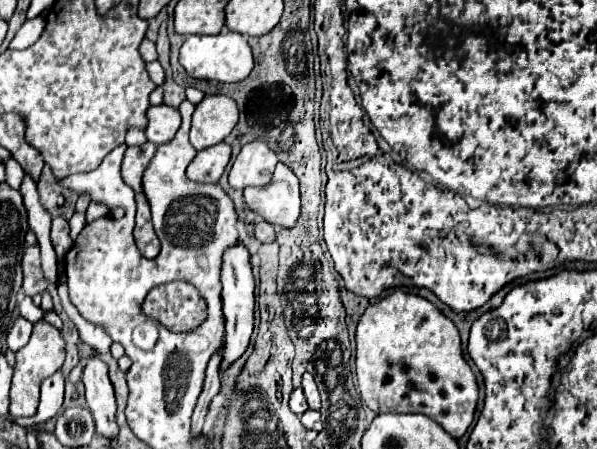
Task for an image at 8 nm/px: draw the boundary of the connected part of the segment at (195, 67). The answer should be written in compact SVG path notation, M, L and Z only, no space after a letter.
M227 32L217 36L189 36L181 46L179 54L181 66L187 70L189 76L201 80L219 80L219 82L241 82L253 70L253 56L247 40L241 34Z

